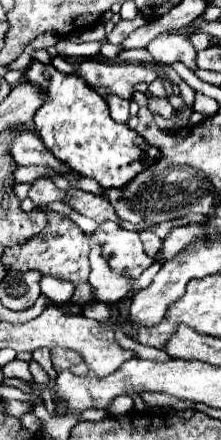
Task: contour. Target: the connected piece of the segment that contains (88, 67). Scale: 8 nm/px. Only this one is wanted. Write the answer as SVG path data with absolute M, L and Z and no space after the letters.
M94 58L80 62L80 78L94 90L110 90L122 98L132 98L138 84L150 84L157 77L145 64L110 64Z

